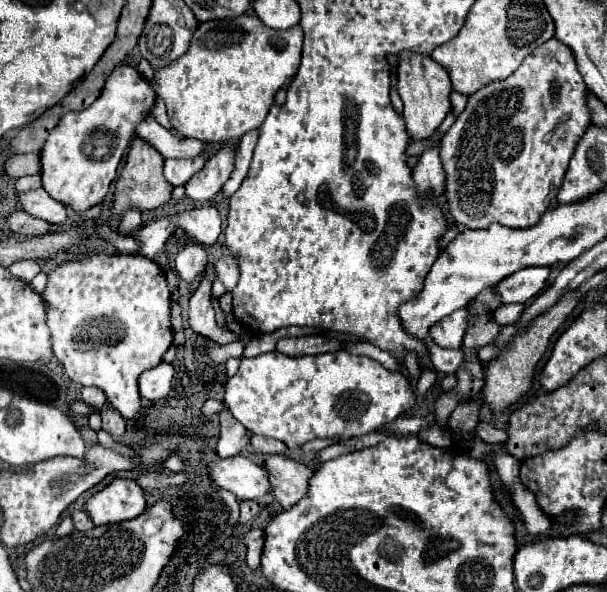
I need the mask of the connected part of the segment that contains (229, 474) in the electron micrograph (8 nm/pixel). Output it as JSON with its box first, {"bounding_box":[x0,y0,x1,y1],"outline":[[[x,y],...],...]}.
{"bounding_box":[205,448,271,500],"outline":[[[205,448],[205,462],[211,468],[211,478],[217,484],[217,488],[233,492],[237,500],[263,498],[271,492],[269,470],[263,464],[255,464],[245,456],[221,460],[209,448]]]}

